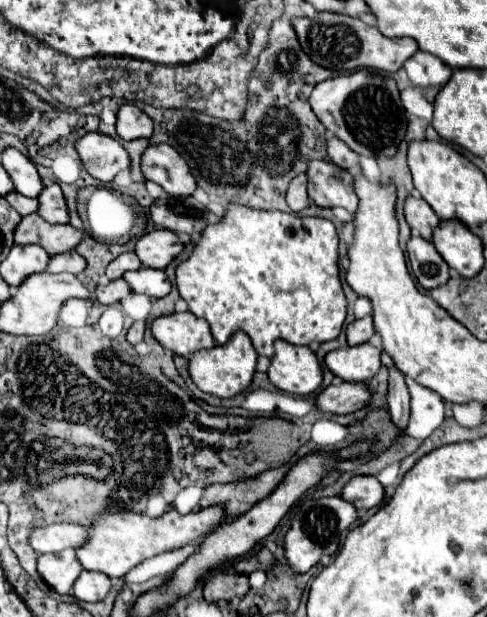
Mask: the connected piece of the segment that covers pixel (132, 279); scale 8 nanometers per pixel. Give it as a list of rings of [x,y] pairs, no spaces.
[[[141,268],[135,272],[125,272],[123,280],[131,286],[133,292],[153,296],[153,298],[163,298],[171,292],[171,282],[165,276],[163,270],[153,270],[153,268]]]

